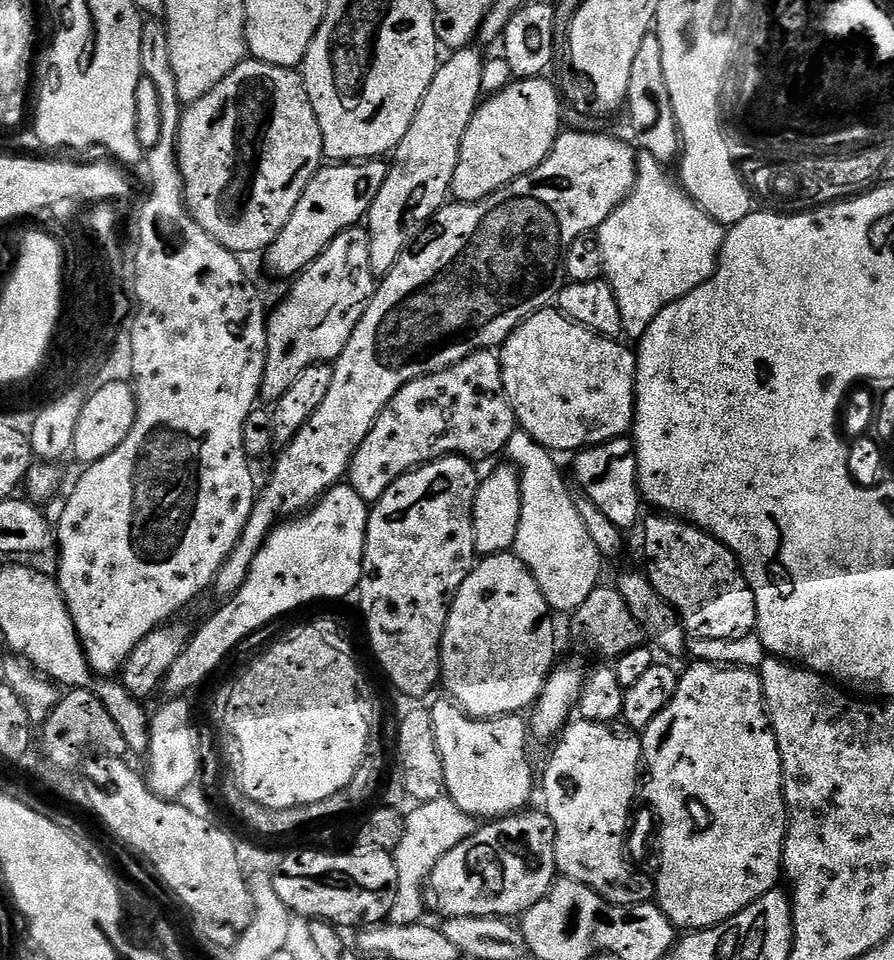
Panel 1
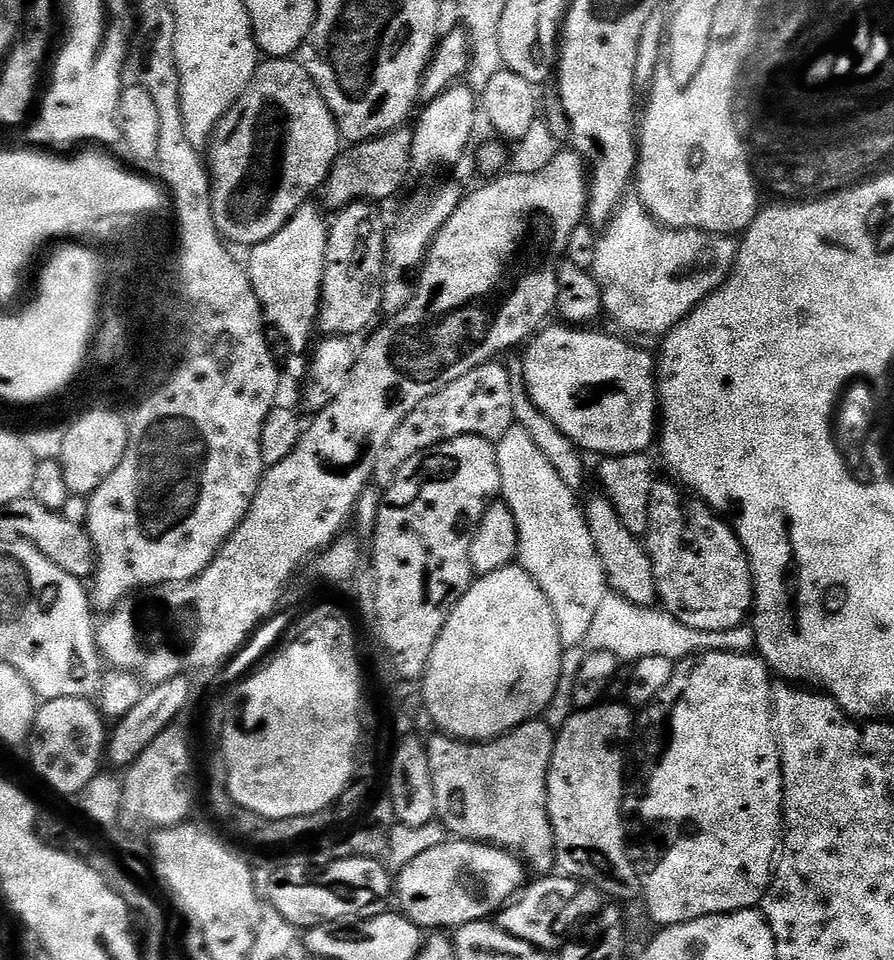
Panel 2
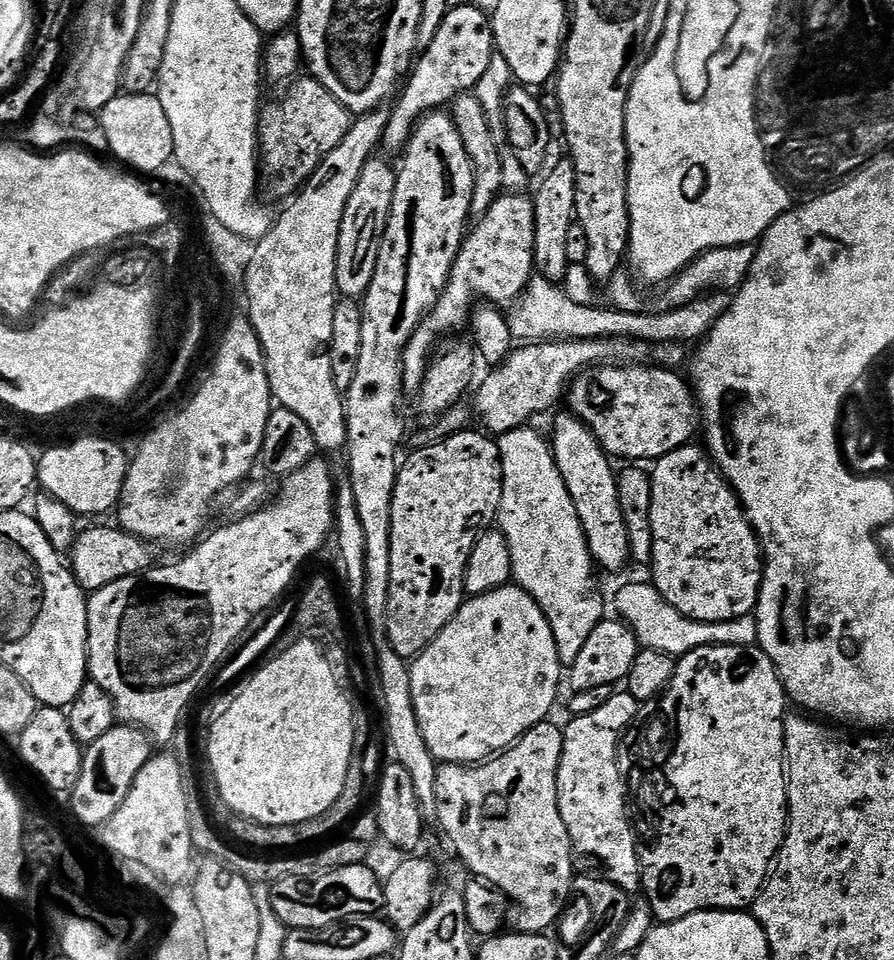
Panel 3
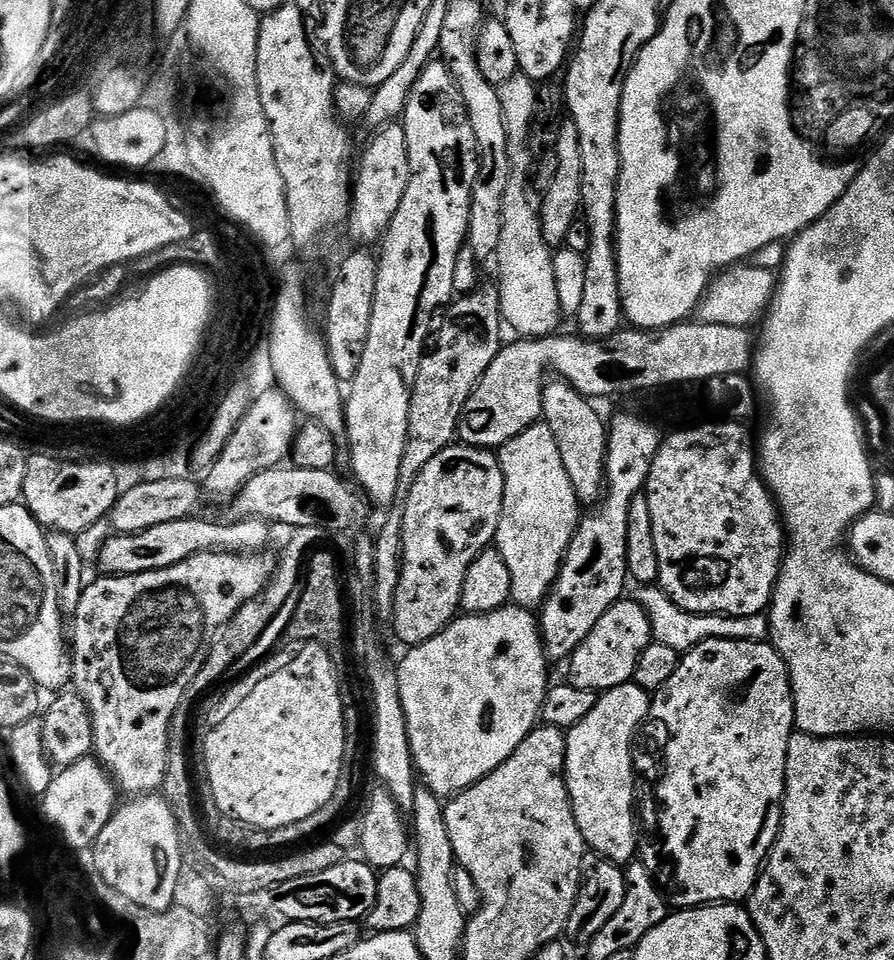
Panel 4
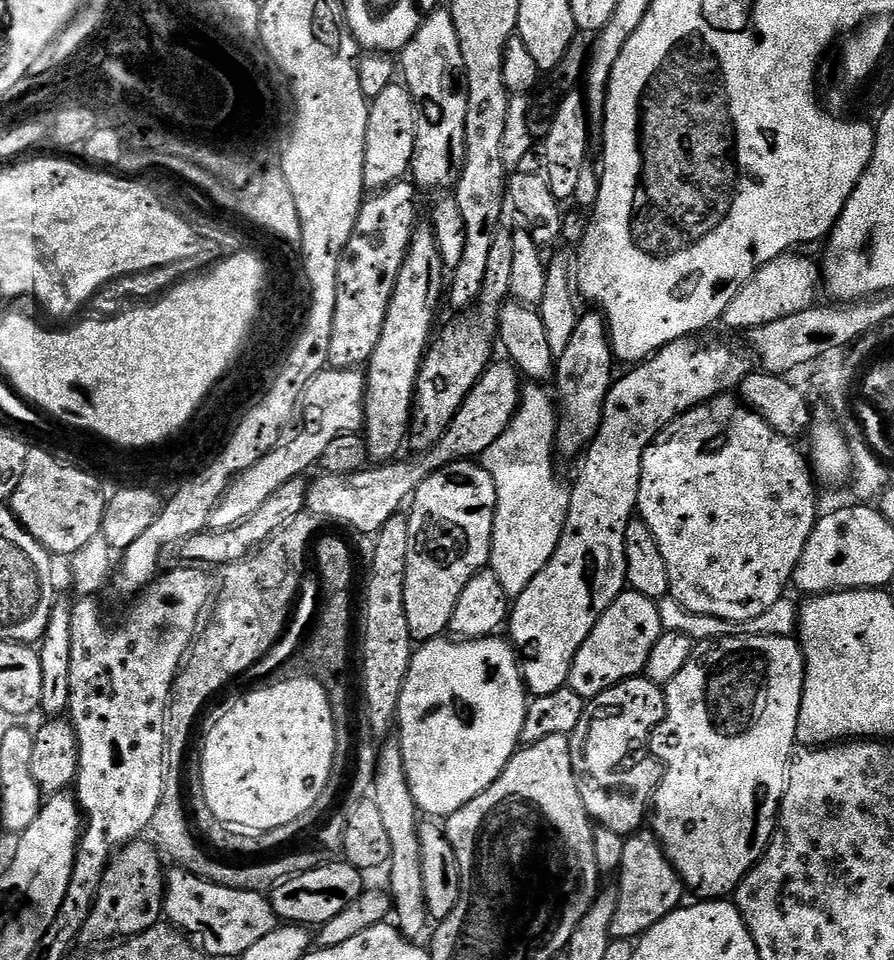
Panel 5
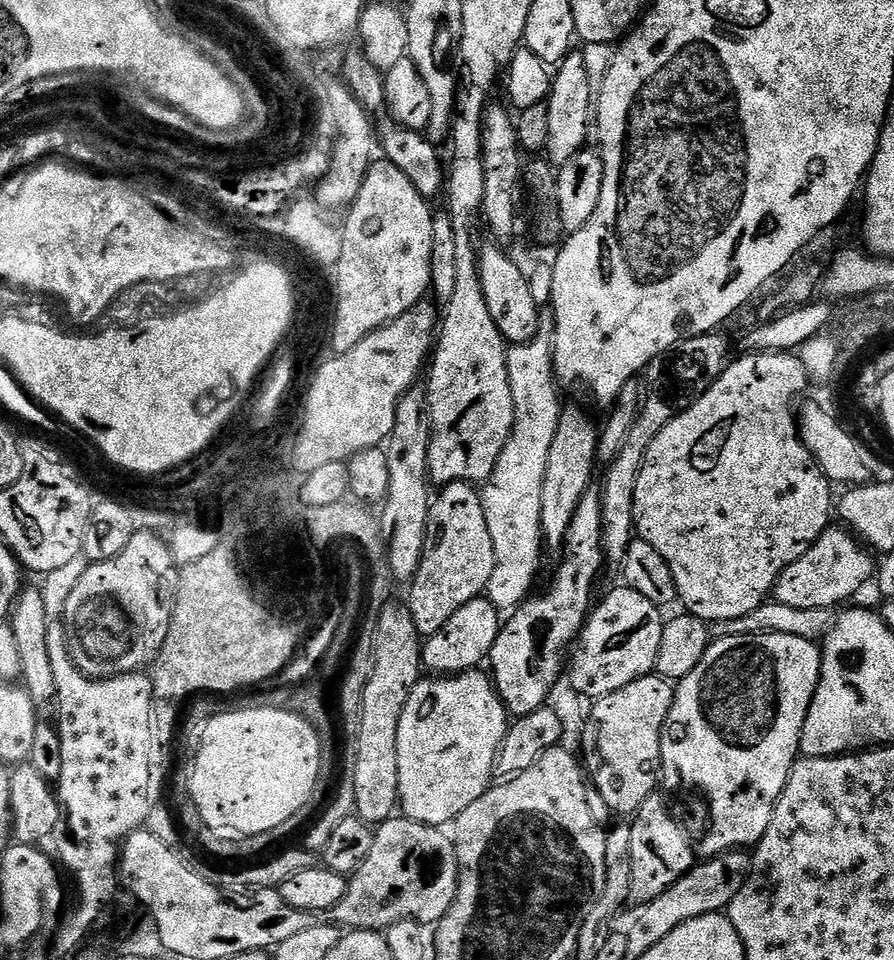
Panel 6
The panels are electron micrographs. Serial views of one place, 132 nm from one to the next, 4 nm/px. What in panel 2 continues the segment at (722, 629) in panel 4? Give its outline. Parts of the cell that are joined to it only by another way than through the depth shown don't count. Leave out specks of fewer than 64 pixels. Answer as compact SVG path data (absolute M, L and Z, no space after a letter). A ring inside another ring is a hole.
M608 591L591 619L586 644L593 652L614 654L618 662L635 662L642 658L670 658L674 662L685 660L697 652L743 652L751 653L756 647L756 631L747 623L734 630L690 630L682 626L678 618L665 612L663 607L643 608L626 602L618 593Z

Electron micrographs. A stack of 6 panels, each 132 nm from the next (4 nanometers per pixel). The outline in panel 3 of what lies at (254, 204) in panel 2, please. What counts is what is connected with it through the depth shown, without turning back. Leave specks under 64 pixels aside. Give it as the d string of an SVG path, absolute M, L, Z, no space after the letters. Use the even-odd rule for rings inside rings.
M297 79L285 100L265 103L260 109L258 184L276 200L287 201L299 193L314 170L318 170L322 158L326 158L326 154L346 138L354 119L353 113L338 102L322 82L307 79Z

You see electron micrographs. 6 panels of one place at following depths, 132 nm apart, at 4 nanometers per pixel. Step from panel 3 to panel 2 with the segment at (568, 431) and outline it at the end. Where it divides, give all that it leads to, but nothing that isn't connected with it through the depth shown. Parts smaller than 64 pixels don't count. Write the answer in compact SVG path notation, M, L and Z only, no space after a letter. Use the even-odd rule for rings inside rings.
M603 494L592 496L583 505L584 517L590 526L590 538L594 538L594 550L598 550L598 558L602 562L602 570L606 574L606 582L611 591L618 593L626 602L634 602L634 606L651 608L657 603L656 583L654 582L654 566L648 557L648 549L626 526L622 526L622 518Z

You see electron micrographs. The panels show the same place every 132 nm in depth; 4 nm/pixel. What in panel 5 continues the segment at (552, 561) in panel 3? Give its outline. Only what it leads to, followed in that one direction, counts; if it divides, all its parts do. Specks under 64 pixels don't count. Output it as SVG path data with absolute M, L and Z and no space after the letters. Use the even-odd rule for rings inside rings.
M528 386L520 393L520 408L506 426L502 438L494 442L482 457L485 470L494 478L496 487L496 513L494 514L494 530L492 531L492 558L490 570L502 582L502 590L506 590L509 598L515 598L534 582L538 570L550 562L554 550L558 546L558 538L562 538L562 530L566 522L566 514L570 506L569 489L560 485L556 477L556 468L552 465L556 450L556 426L558 423L558 408L543 392L543 387Z

